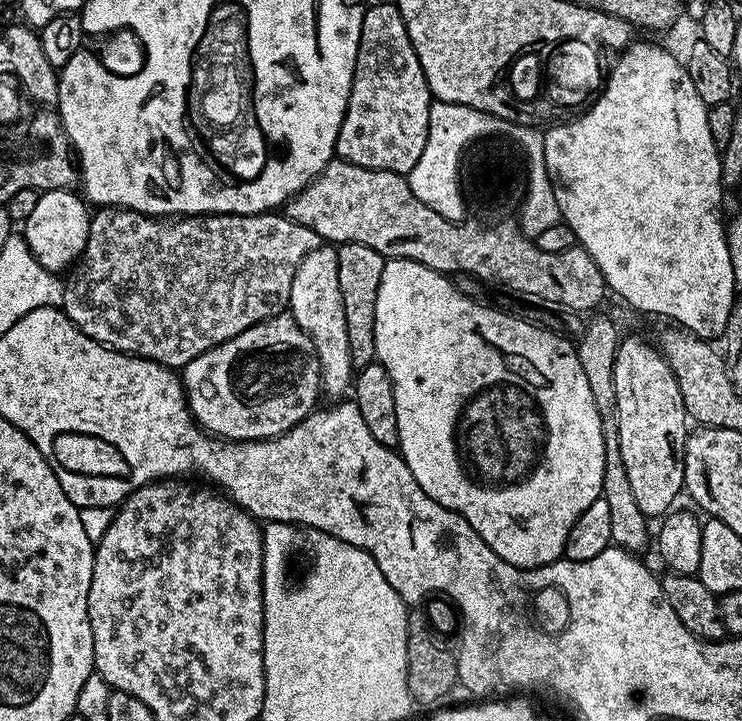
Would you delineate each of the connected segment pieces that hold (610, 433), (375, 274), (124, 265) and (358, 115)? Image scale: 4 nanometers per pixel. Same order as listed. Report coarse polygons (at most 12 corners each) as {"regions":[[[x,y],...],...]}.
{"regions":[[[593,315],[575,345],[602,418],[606,466],[600,495],[610,538],[640,554],[649,517],[638,510],[614,402],[614,358],[622,339]],[[342,244],[338,286],[353,369],[376,360],[374,306],[386,257]],[[101,207],[62,311],[180,370],[281,311],[284,214]],[[369,3],[336,156],[412,172],[433,103],[395,3]]]}

